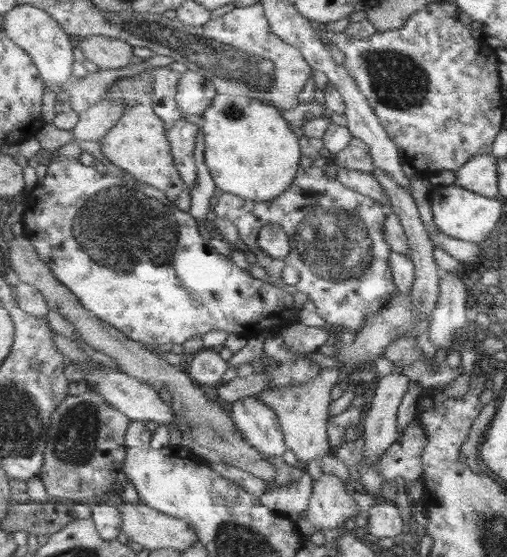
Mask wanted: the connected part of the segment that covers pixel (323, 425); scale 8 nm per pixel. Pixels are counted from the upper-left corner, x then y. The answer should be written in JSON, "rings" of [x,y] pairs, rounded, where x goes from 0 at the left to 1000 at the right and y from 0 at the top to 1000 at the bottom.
{"rings":[[[641,659],[629,675],[590,691],[568,695],[538,695],[507,707],[515,718],[544,736],[552,749],[554,765],[568,804],[582,815],[588,837],[600,840],[607,829],[621,822],[641,822],[651,811],[649,786],[645,783],[649,761],[649,729],[657,722],[657,697],[669,686],[669,661]]]}

